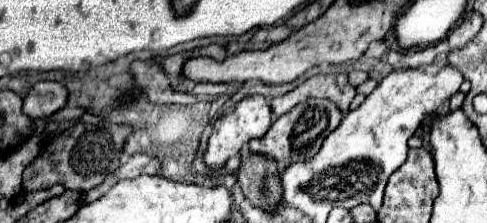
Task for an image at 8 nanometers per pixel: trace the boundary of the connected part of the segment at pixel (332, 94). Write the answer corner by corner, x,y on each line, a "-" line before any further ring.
316,74
316,76
308,78
306,82
302,82
300,86
296,86
292,92
288,92
284,96
278,96
278,98
274,98
270,102
272,120
286,114
296,104
306,102
310,98
330,100
330,102
334,102
338,106
338,110
342,114
346,114
354,96
356,96
356,88
350,86
348,74
334,74
334,76

